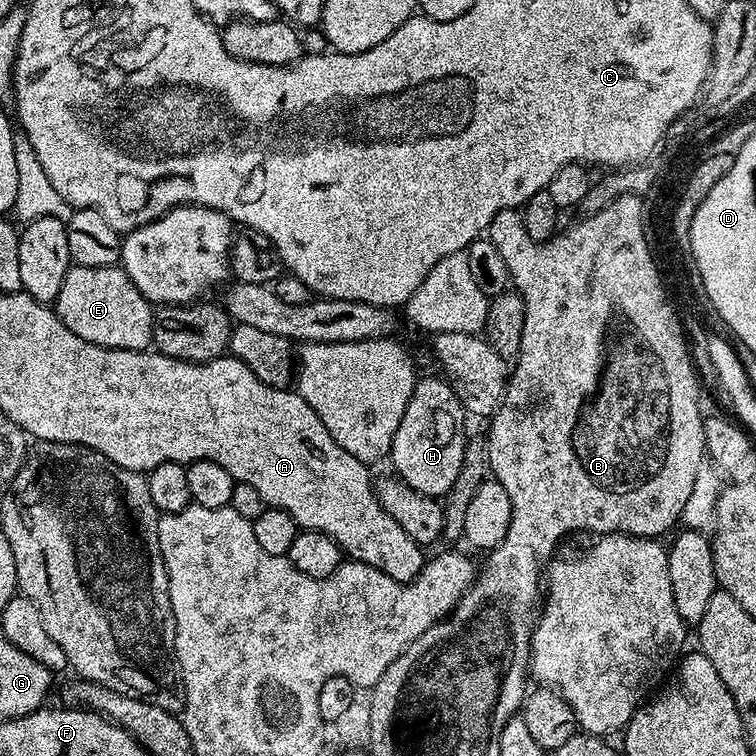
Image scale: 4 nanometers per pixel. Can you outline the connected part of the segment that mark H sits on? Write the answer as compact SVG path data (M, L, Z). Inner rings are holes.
M436 376L417 379L402 422L398 422L398 430L392 435L390 461L396 467L395 475L415 491L443 498L462 470L470 436L464 433L464 407L458 402L448 381Z

